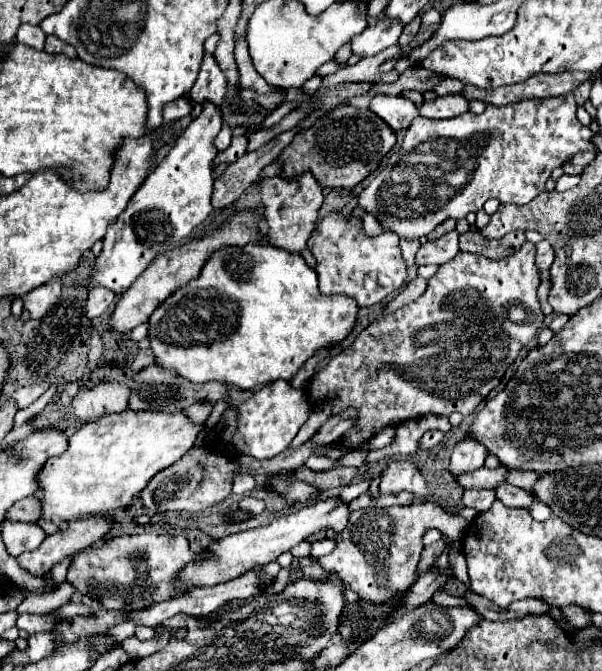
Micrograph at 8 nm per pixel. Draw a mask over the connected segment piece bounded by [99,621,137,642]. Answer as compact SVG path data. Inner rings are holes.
M127 621L123 624L118 624L117 626L113 626L107 629L105 632L101 632L99 634L109 634L113 636L115 640L122 642L124 639L133 636L135 634L137 626L133 621Z

